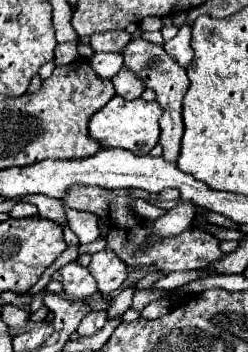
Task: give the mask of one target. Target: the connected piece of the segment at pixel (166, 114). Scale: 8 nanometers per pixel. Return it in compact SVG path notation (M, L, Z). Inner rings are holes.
M143 38L131 40L125 50L125 66L135 72L139 78L143 78L143 82L147 84L147 88L155 90L157 94L157 102L163 108L163 116L159 120L161 126L161 138L159 142L163 144L163 158L169 162L175 162L179 156L179 148L181 148L181 138L183 138L183 118L181 118L181 106L183 106L183 96L189 88L189 80L183 68L179 68L175 64L175 60L171 56L167 56L167 52L161 46L155 46L153 42L147 42Z

